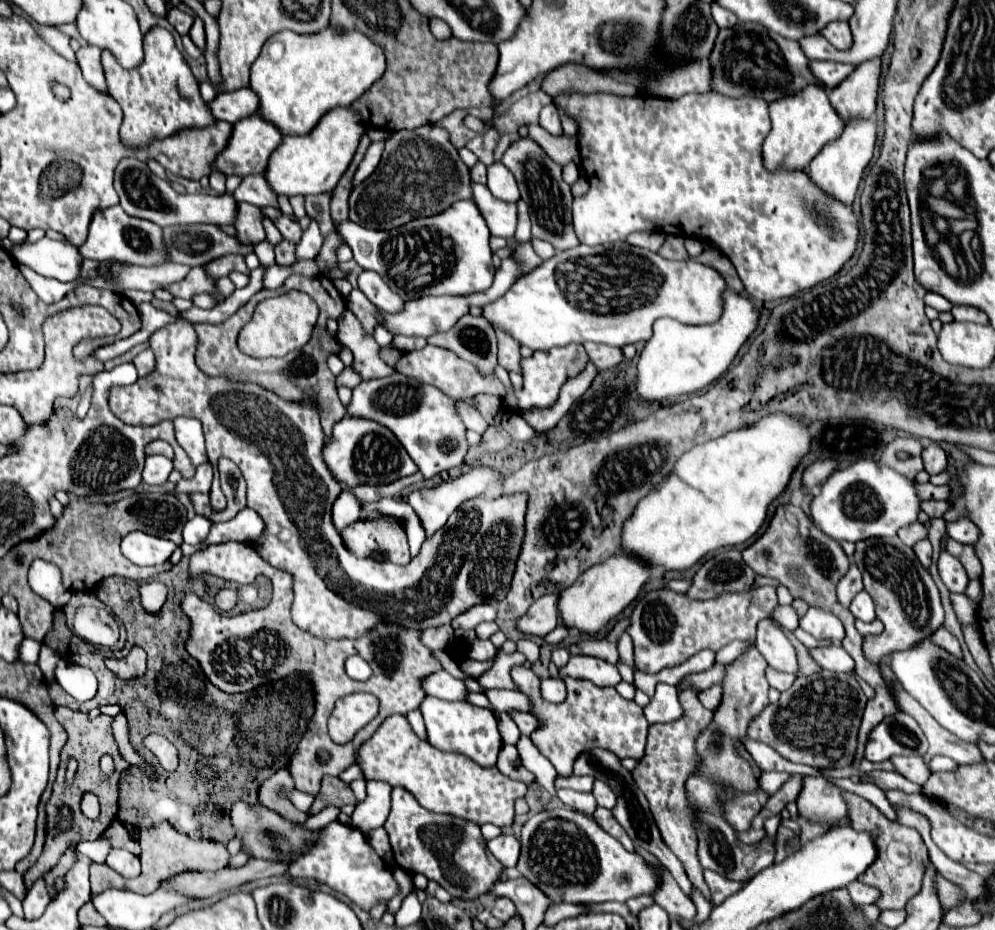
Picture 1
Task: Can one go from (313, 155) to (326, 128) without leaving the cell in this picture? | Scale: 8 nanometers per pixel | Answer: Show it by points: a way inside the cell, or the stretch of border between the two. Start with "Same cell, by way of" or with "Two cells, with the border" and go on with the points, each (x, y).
Same cell, by way of (319, 142)

